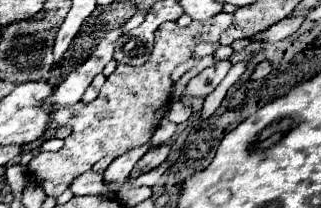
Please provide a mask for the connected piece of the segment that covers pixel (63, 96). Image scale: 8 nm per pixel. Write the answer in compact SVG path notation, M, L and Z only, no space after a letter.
M122 29L110 31L106 33L106 37L98 43L96 51L92 53L92 57L88 57L82 65L78 65L78 69L74 73L70 73L54 91L54 95L48 99L48 107L52 111L58 111L62 107L74 105L82 99L84 91L88 89L88 85L92 83L92 79L102 73L102 69L112 61L112 53L114 53L114 43L116 39L122 35Z

